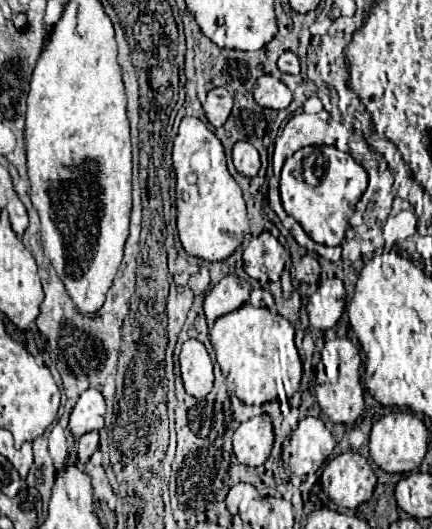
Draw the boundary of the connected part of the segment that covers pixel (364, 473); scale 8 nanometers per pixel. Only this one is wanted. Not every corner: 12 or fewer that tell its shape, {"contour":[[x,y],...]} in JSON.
{"contour":[[357,452],[323,470],[323,492],[339,508],[373,496],[377,476]]}

